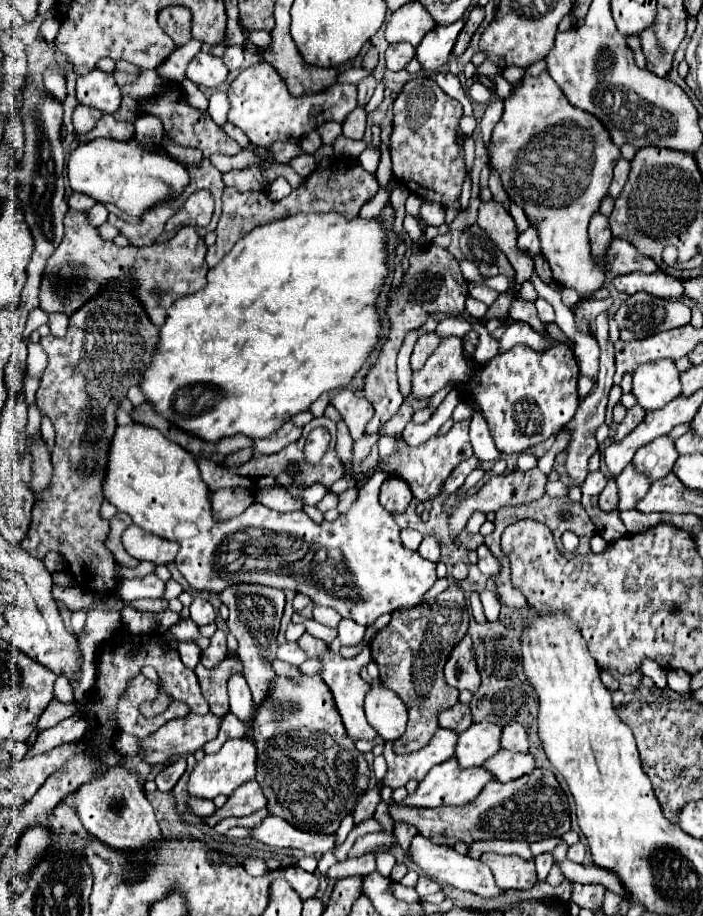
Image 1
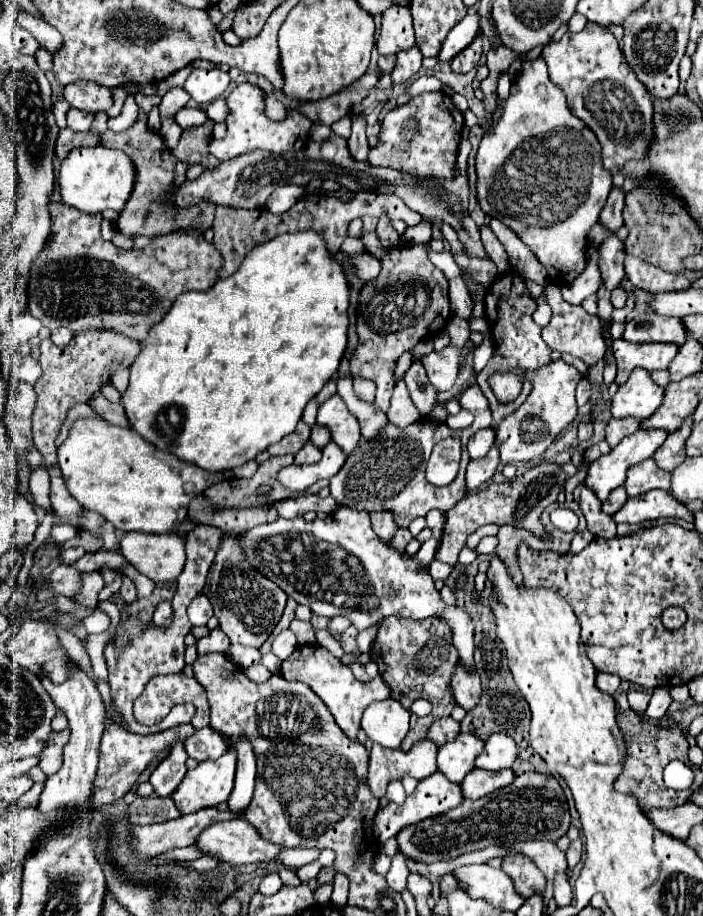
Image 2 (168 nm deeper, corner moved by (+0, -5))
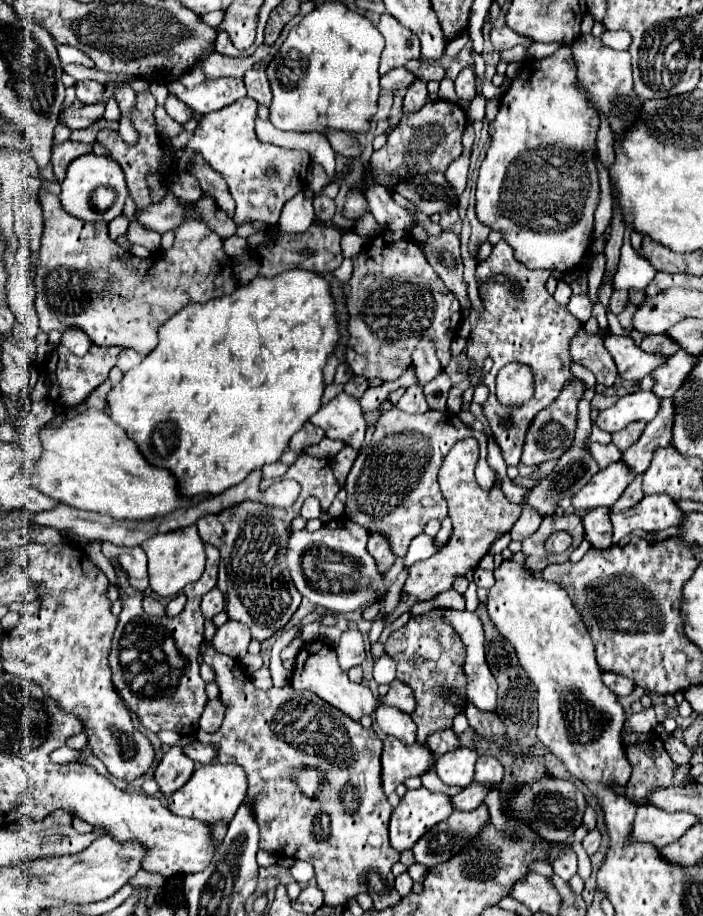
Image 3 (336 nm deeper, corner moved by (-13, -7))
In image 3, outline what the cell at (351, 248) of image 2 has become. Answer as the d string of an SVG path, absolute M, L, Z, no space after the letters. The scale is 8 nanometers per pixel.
M345 258L342 264L333 272L333 275L340 281L346 282L350 279L353 272L352 259Z

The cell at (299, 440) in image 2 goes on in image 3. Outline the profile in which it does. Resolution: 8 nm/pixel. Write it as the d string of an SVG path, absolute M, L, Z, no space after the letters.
M308 422L308 424L304 424L304 428L300 432L296 432L296 436L292 436L290 450L296 454L302 454L304 448L318 444L322 438L324 438L324 430L320 430L318 426Z

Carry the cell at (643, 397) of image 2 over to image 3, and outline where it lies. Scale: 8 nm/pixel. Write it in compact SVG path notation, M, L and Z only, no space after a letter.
M638 390L634 394L622 396L614 406L602 410L596 418L596 426L612 434L636 420L650 422L658 414L658 410L660 398L652 390Z

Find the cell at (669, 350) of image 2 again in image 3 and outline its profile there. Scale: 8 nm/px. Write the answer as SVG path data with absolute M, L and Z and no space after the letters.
M606 336L606 348L616 360L618 374L628 382L640 382L646 374L668 362L668 356L644 352L630 336Z

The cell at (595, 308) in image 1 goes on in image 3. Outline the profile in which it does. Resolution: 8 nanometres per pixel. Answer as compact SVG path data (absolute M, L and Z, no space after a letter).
M584 326L570 338L570 356L572 360L580 362L588 370L594 372L598 384L614 386L618 370L604 346L604 332L598 330L596 334L588 334Z

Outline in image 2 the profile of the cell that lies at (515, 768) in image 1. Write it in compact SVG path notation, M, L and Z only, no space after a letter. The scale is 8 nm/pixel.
M475 768L461 782L463 798L471 798L471 800L483 798L483 796L487 796L499 788L509 786L513 780L515 780L515 774L509 768L497 770L497 772L487 772L487 770Z

